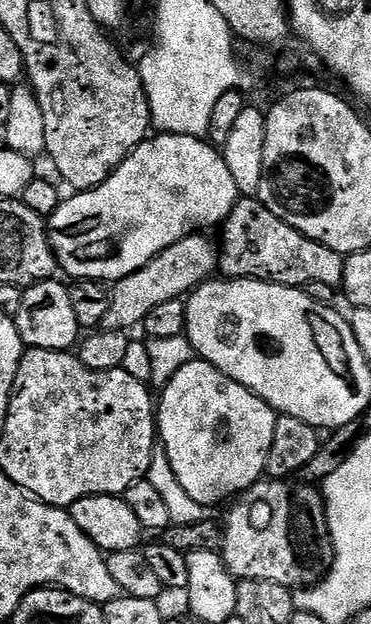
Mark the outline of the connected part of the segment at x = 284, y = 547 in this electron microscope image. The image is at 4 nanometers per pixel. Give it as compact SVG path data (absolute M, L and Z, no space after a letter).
M264 478L230 505L232 508L227 512L227 521L221 524L221 555L236 581L264 580L298 590L310 588L326 576L333 555L327 525L327 505L323 503L323 493L318 487L307 482L295 482L291 478Z

